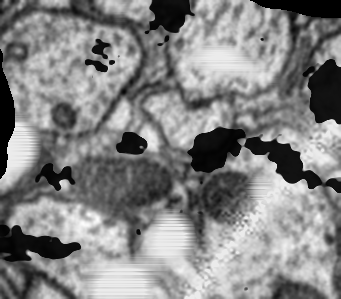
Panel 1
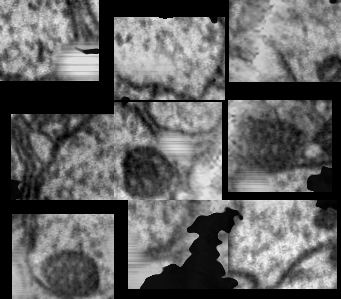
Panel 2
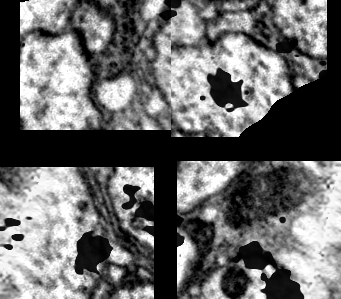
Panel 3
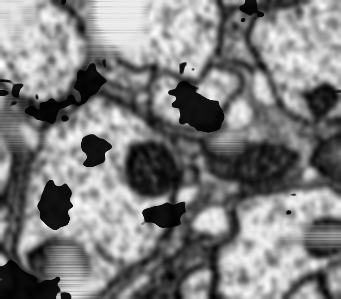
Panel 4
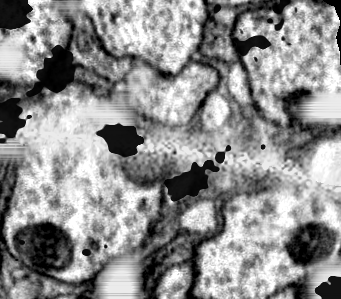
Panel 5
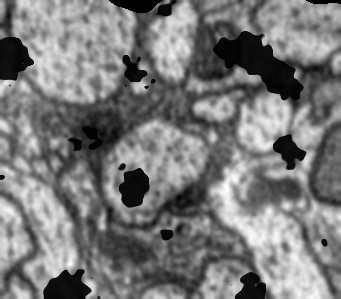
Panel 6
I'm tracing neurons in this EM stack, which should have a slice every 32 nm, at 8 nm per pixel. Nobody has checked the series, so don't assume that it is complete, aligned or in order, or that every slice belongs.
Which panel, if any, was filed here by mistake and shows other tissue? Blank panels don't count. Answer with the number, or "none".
6

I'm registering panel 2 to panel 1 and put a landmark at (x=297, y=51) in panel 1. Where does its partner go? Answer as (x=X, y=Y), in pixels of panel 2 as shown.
(x=82, y=2)

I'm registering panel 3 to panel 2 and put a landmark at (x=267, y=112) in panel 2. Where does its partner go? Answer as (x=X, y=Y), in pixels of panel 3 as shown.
(x=264, y=228)

